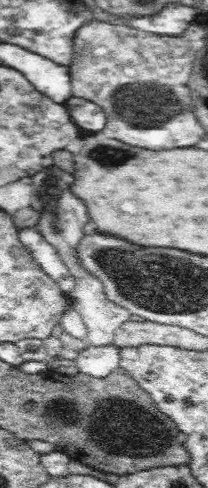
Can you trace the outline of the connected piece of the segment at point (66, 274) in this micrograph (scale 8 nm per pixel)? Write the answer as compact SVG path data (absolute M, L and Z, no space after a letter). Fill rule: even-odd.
M34 228L19 232L19 239L30 252L34 263L48 275L59 286L59 289L65 294L72 290L74 281L68 268L64 265L58 251L48 242L44 241Z

